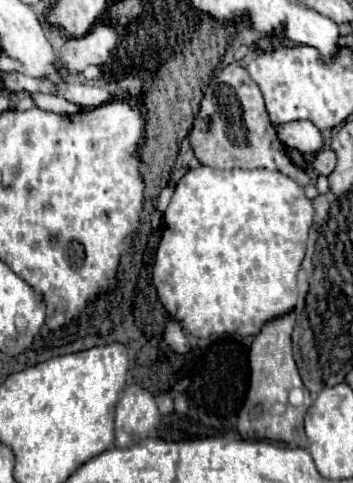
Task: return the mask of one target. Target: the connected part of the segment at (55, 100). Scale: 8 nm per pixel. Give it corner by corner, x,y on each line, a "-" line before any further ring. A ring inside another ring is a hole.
37,93
35,97
35,105
43,111
51,111
51,113
77,113
81,107
73,101
67,101
67,99
61,99
61,97
55,97
55,95
43,95
43,93

